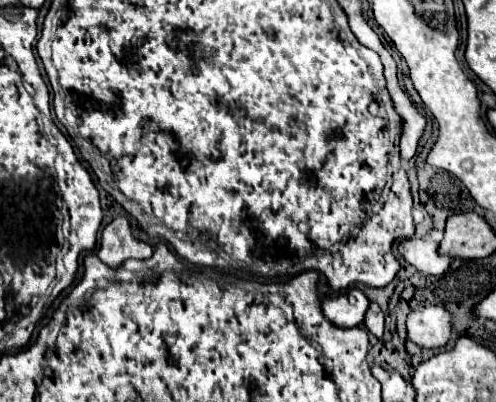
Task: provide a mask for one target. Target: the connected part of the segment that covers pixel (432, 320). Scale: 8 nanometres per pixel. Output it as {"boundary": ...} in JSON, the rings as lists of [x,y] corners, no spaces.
{"boundary":[[[427,305],[417,309],[407,319],[409,339],[421,347],[445,347],[451,337],[451,313],[441,305]]]}

